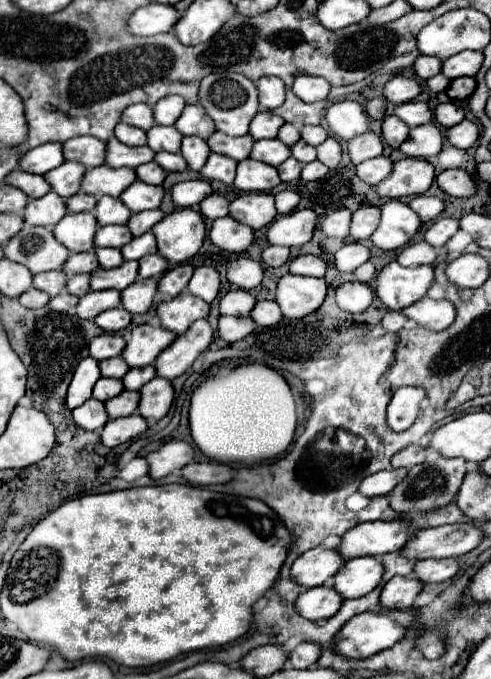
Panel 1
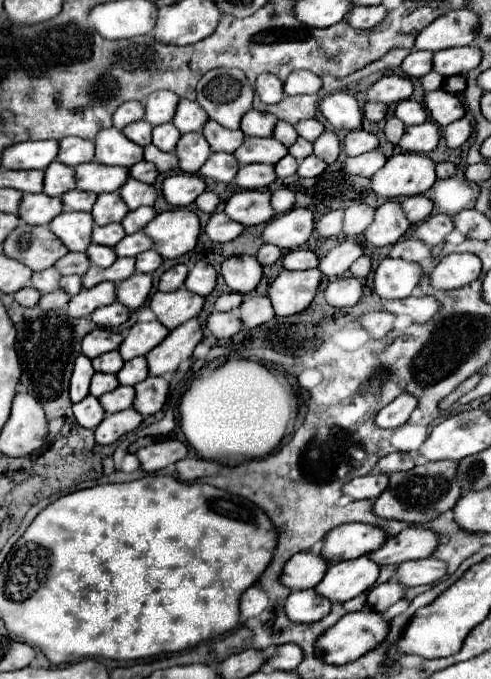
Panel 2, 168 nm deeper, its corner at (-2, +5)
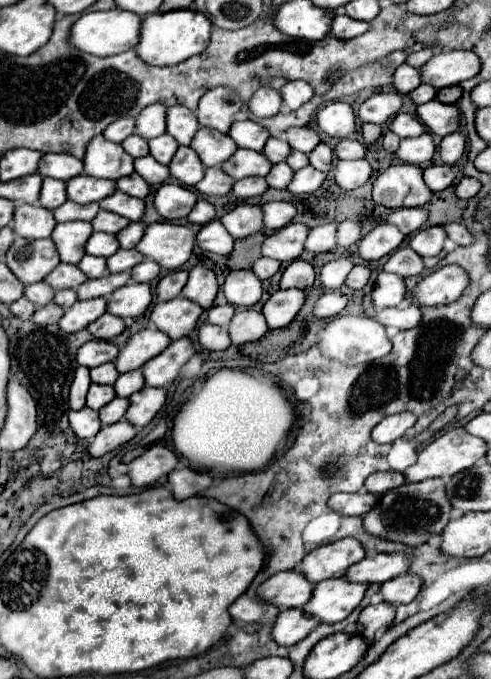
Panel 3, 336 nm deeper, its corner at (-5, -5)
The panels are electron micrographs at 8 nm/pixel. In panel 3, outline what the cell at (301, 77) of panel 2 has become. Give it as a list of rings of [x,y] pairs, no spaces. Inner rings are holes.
[[[288,81],[282,89],[280,89],[280,95],[282,95],[282,101],[288,109],[298,109],[300,105],[304,105],[308,99],[312,99],[312,87],[306,83],[306,81]]]

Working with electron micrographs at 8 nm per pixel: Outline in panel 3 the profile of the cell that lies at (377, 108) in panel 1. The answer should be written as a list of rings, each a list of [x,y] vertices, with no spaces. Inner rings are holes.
[[[364,123],[362,125],[362,135],[364,135],[364,141],[366,143],[374,143],[382,135],[382,127],[372,125],[372,123]]]

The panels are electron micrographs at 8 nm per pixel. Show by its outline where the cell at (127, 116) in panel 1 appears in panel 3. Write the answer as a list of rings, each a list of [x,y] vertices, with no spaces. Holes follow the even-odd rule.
[[[122,117],[122,119],[116,119],[114,123],[110,123],[106,129],[104,129],[104,137],[108,141],[116,141],[116,143],[122,143],[128,135],[134,133],[134,125],[136,121],[132,117]]]

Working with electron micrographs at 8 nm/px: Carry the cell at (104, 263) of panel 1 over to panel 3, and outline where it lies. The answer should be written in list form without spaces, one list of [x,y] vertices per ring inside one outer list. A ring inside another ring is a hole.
[[[84,255],[78,263],[80,271],[84,271],[86,277],[104,277],[108,275],[106,269],[106,259],[104,257],[92,257],[92,255]]]

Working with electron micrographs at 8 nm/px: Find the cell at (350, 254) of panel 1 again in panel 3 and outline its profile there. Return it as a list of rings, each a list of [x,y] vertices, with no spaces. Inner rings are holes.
[[[336,259],[336,261],[326,263],[326,265],[322,267],[322,271],[320,271],[320,281],[322,281],[322,285],[324,285],[326,289],[338,289],[338,287],[342,287],[342,283],[344,283],[344,279],[346,279],[346,275],[350,273],[352,267],[354,267],[354,265],[352,265],[350,259]]]

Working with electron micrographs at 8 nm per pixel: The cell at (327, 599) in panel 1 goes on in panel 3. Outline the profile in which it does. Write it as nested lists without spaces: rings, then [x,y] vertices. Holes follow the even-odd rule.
[[[286,609],[280,611],[280,615],[276,617],[276,623],[272,627],[272,639],[284,647],[296,645],[318,625],[320,621],[312,619],[310,615],[304,615],[302,609]]]

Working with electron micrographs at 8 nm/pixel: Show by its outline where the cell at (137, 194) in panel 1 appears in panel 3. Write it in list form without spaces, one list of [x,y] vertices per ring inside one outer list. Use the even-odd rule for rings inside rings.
[[[114,191],[110,197],[100,201],[100,209],[112,211],[130,221],[140,221],[140,217],[144,215],[144,201],[130,195],[122,195],[120,191]]]

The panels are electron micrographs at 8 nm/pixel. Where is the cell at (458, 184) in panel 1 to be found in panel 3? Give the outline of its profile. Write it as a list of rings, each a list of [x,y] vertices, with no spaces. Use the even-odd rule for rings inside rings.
[[[432,165],[428,169],[424,169],[424,183],[432,189],[432,191],[444,191],[454,183],[454,173],[448,165]]]

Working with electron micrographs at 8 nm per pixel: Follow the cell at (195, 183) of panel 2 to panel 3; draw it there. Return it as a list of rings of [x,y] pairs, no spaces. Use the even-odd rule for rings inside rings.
[[[164,183],[154,195],[154,207],[164,219],[182,219],[190,213],[198,195],[182,185]]]

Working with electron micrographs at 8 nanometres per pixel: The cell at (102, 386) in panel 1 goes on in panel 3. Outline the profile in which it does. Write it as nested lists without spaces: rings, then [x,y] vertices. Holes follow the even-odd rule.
[[[90,385],[88,389],[88,397],[86,397],[86,407],[92,407],[92,409],[102,409],[106,403],[110,403],[112,399],[116,397],[114,393],[114,387],[112,385]]]

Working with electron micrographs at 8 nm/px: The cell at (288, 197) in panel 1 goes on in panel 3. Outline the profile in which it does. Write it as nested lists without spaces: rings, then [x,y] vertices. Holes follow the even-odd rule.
[[[270,201],[262,205],[262,213],[264,213],[264,227],[276,231],[292,221],[292,217],[296,215],[296,207],[286,201]]]

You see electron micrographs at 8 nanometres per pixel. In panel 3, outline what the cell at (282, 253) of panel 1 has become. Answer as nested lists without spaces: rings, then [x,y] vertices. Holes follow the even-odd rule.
[[[268,257],[258,259],[258,261],[254,263],[254,267],[252,267],[252,271],[256,273],[256,277],[258,277],[260,281],[270,279],[278,269],[280,269],[280,263],[278,263],[276,259],[268,259]]]

